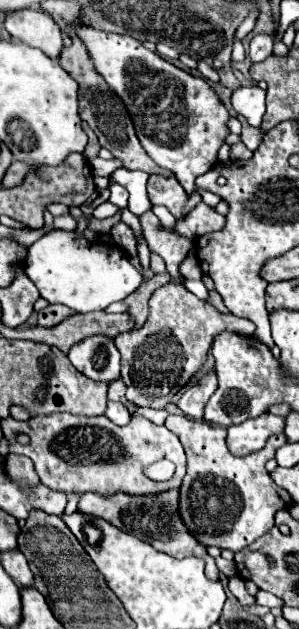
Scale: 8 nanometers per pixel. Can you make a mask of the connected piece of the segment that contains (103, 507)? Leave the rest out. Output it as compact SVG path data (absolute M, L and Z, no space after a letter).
M170 489L170 491L164 491L164 493L156 493L156 495L128 495L128 493L114 493L110 497L104 497L100 493L84 493L80 497L80 503L78 503L78 509L82 513L90 513L90 515L96 515L96 517L104 517L108 523L116 525L118 529L150 543L154 549L158 551L164 551L172 557L202 557L206 559L208 563L208 577L212 579L218 579L218 569L216 569L216 563L214 559L208 555L206 547L202 543L196 541L196 537L188 531L188 527L184 525L182 517L180 517L180 507L178 507L178 489Z

